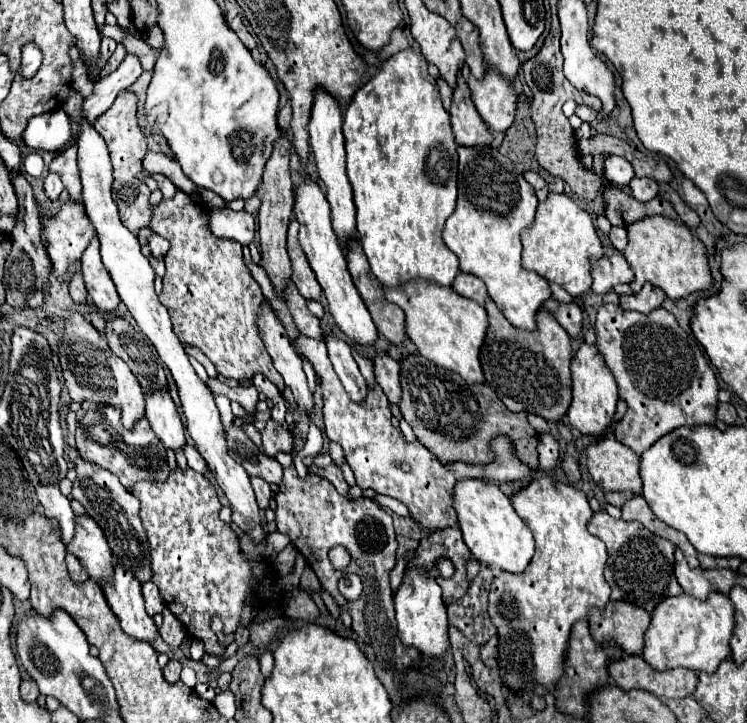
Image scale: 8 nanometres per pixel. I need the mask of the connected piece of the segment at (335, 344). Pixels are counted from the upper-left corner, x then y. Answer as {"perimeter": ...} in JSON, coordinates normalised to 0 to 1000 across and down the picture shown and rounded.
{"perimeter":[[[436,466],[436,480],[439,480],[439,494],[447,505],[447,513],[450,513],[452,524],[458,527],[469,552],[474,557],[487,555],[490,552],[490,527],[487,527],[474,494],[471,494],[469,477],[455,469]]]}

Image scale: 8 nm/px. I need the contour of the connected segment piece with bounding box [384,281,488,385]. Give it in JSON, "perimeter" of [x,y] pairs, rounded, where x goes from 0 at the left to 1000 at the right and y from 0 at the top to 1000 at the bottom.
{"perimeter":[[[549,389],[541,400],[514,397],[514,408],[522,419],[530,419],[544,433],[544,461],[560,480],[562,491],[594,510],[616,516],[629,533],[648,533],[648,516],[643,510],[643,483],[653,458],[653,436],[645,422],[610,408],[605,400],[578,394],[573,389]]]}

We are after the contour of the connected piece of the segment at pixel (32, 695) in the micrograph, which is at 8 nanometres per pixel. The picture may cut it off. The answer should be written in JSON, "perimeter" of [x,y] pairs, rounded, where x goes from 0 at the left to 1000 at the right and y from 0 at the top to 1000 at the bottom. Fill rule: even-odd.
{"perimeter":[[[35,939],[27,947],[27,961],[29,961],[32,970],[48,970],[48,964],[54,961],[54,956],[48,953],[48,945],[43,939]]]}

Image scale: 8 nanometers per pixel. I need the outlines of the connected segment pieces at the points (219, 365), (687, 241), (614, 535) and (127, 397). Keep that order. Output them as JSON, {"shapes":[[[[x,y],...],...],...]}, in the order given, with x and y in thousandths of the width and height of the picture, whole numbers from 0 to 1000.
{"shapes":[[[[236,264],[233,275],[214,278],[206,289],[201,314],[228,333],[214,416],[228,433],[233,461],[244,474],[270,483],[297,521],[329,527],[340,516],[351,516],[378,541],[380,527],[348,472],[348,455],[343,455],[353,419],[351,400],[327,367],[324,339],[286,328],[276,308],[278,289],[257,281],[246,264]]],[[[876,297],[862,300],[841,311],[838,317],[841,339],[835,355],[851,380],[849,391],[843,391],[849,405],[854,405],[862,397],[862,391],[873,391],[884,397],[892,405],[892,411],[913,414],[924,405],[934,405],[956,394],[956,383],[945,355],[945,342],[934,328],[926,325],[926,320],[916,308],[905,308],[894,300]]],[[[811,707],[795,710],[787,723],[787,734],[806,746],[814,757],[814,779],[809,787],[809,798],[819,812],[817,831],[841,831],[846,837],[857,837],[870,851],[878,842],[881,831],[889,831],[902,823],[913,823],[905,798],[902,798],[902,762],[905,757],[870,737],[859,723],[838,723],[835,718],[822,718]]],[[[96,433],[88,444],[80,474],[80,505],[96,555],[123,555],[129,560],[150,560],[161,566],[163,588],[169,593],[179,593],[182,582],[193,580],[193,546],[187,530],[177,521],[171,505],[147,485],[142,469],[107,433]]]]}

